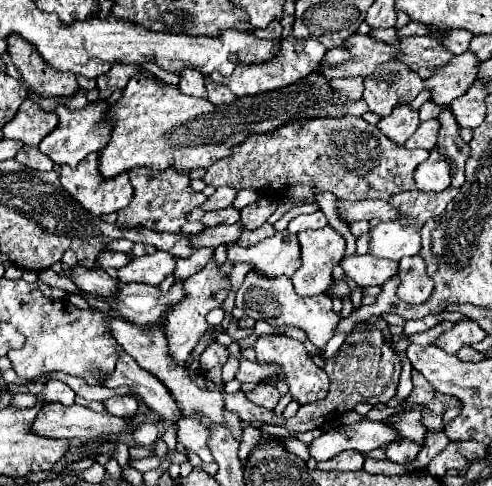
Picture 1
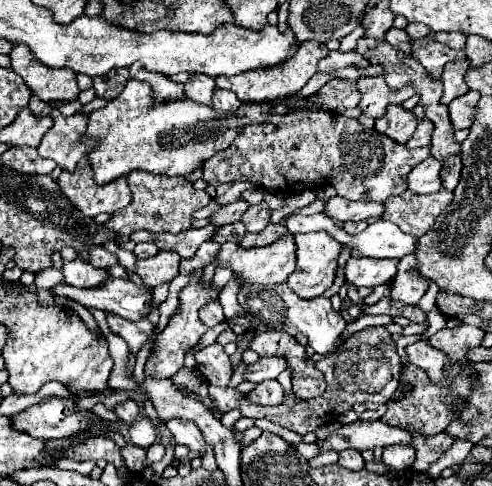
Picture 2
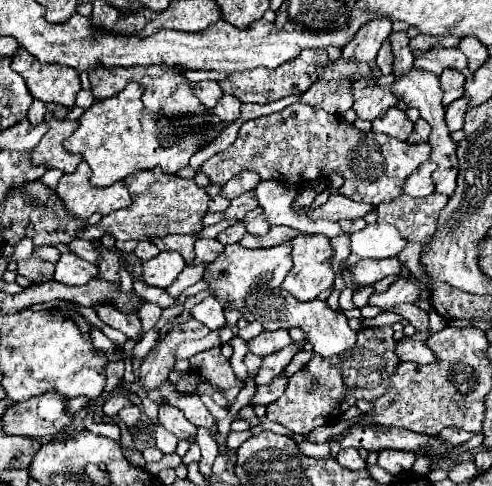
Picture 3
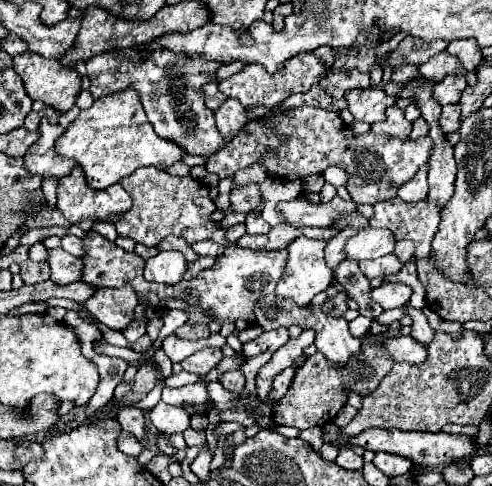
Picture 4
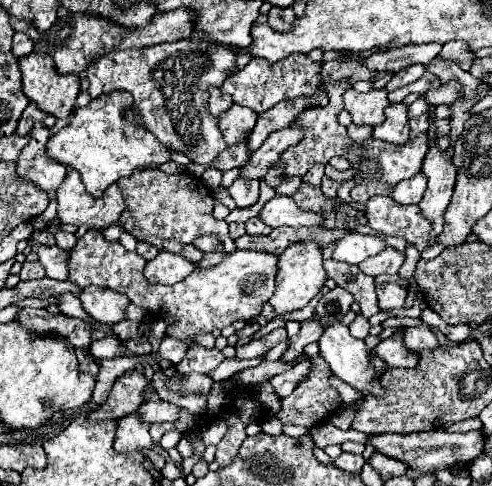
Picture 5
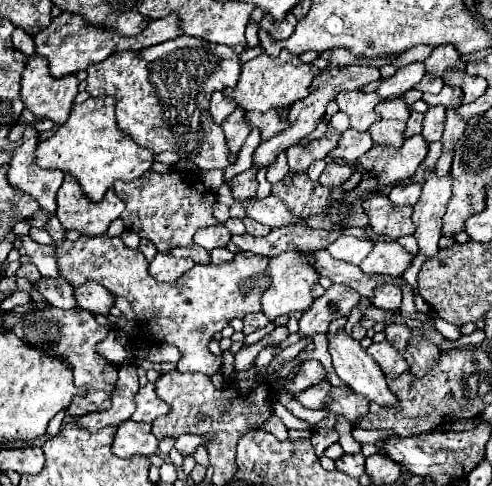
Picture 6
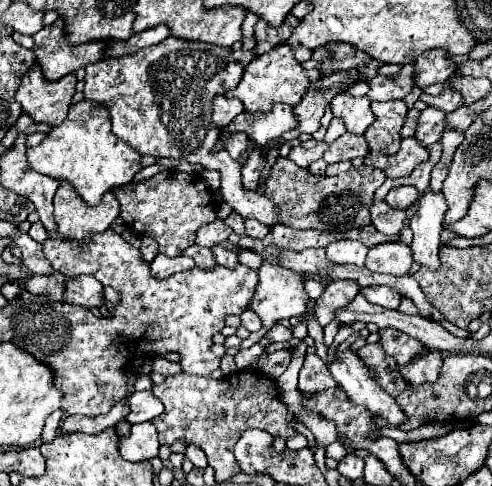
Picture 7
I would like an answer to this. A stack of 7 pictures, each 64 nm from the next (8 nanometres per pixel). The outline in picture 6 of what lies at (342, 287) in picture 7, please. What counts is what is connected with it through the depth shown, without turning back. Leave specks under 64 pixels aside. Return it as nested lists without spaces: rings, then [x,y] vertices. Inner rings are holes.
[[[332,284],[320,298],[314,300],[308,312],[300,318],[300,332],[312,336],[314,332],[326,332],[328,324],[336,318],[348,316],[358,304],[358,292],[346,284]]]

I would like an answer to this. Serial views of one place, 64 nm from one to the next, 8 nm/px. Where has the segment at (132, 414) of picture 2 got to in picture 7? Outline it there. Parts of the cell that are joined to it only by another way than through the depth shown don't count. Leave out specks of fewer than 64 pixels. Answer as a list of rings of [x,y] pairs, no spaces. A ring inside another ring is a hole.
[[[150,422],[132,424],[130,436],[120,438],[120,456],[130,462],[152,460],[158,456],[158,434]]]

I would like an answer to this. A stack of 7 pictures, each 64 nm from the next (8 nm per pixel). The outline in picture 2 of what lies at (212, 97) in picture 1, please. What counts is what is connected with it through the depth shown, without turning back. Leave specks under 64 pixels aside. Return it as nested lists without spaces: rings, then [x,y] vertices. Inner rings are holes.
[[[216,88],[216,92],[214,92],[214,110],[218,110],[218,112],[234,112],[234,110],[240,108],[240,104],[242,102],[232,92]]]

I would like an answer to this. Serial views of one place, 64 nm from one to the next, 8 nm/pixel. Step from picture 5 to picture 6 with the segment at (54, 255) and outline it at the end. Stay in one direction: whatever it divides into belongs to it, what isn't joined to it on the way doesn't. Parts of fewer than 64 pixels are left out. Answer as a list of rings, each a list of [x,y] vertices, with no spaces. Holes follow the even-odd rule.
[[[22,236],[20,242],[22,242],[22,248],[28,252],[30,262],[38,268],[38,272],[42,276],[52,276],[52,278],[58,276],[58,266],[56,266],[52,246],[42,246],[42,244],[34,242],[30,236]]]

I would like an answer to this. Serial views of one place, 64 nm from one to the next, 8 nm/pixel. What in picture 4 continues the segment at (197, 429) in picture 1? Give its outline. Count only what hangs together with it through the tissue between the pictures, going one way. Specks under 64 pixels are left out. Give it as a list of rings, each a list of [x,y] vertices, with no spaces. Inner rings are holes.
[[[158,402],[148,412],[148,420],[164,434],[168,434],[168,432],[184,432],[186,428],[190,428],[188,412],[184,412],[184,408],[170,406],[170,404],[164,404],[164,402]]]

